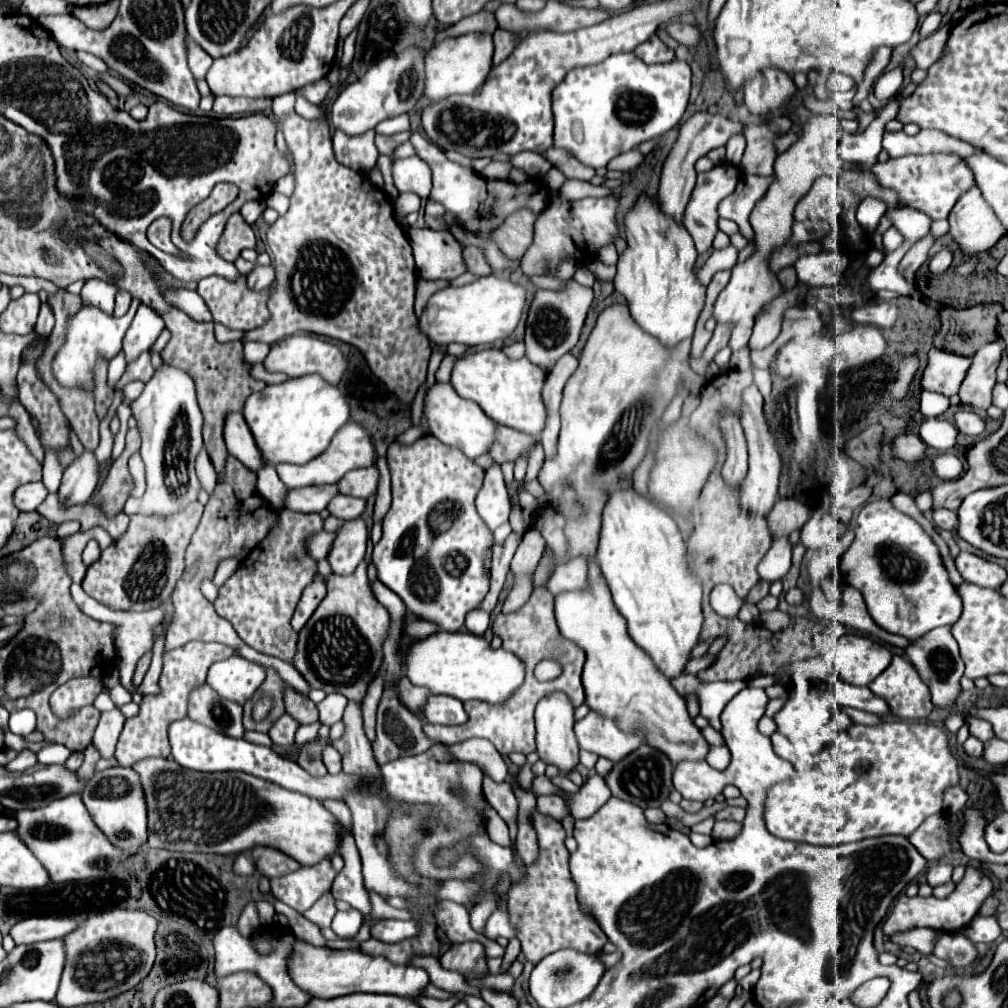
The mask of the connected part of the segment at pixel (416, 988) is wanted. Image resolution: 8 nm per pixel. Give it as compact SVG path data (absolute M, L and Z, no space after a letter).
M308 942L296 944L296 952L292 952L292 964L288 966L288 972L298 988L304 988L304 992L316 998L336 998L354 992L376 992L414 998L430 982L428 972L418 966L396 966L384 956L372 958L368 954L362 954L360 950L330 950L312 946Z

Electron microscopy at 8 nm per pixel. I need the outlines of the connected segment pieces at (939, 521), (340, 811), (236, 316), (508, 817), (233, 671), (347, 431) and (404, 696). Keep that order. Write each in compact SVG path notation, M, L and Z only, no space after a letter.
M934 510L932 512L932 518L934 518L934 524L938 528L944 528L944 530L956 530L958 528L958 516L954 510Z
M327 800L323 802L323 805L336 817L339 823L345 826L349 832L352 832L352 816L346 804L342 804L340 801Z
M208 276L208 278L200 280L198 288L196 288L196 292L208 304L208 308L214 316L214 322L220 322L232 330L242 330L242 332L260 328L268 322L268 316L270 316L268 296L272 294L272 290L274 290L274 284L264 288L264 292L252 292L246 286L246 276L240 276L240 280L224 280L222 276Z
M484 775L482 789L487 802L497 811L508 825L511 838L510 847L514 854L515 864L519 868L524 868L524 864L514 847L518 832L518 801L516 800L516 796L514 796L512 786L510 786L510 783L507 781L505 781L505 786L498 786L498 784L489 776Z
M230 656L210 666L208 684L226 700L244 704L264 682L266 668L240 656Z
M348 422L332 438L332 444L320 456L316 456L316 460L310 460L308 464L302 464L302 466L276 464L274 468L280 476L280 480L286 484L286 488L302 488L302 486L312 486L312 484L336 484L346 472L372 466L372 462L374 462L374 446L372 446L370 434L360 424Z
M402 676L400 684L398 684L398 694L400 694L402 704L408 706L416 714L420 714L420 710L424 706L424 700L430 696L430 692L426 688L420 688L420 686L410 684L406 676Z

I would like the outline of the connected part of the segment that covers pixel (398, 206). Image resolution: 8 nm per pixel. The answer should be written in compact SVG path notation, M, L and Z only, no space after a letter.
M398 194L394 206L397 215L395 216L396 220L403 223L406 216L420 210L420 198L414 194Z

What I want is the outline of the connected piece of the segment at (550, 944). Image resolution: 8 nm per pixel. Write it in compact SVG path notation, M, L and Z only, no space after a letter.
M532 810L530 824L538 836L538 858L526 866L524 884L516 884L508 892L508 912L512 912L512 924L516 924L516 938L522 944L522 954L528 962L538 964L544 956L572 948L576 952L600 952L608 942L598 922L580 908L576 884L570 874L570 852L564 846L566 832L560 820Z

